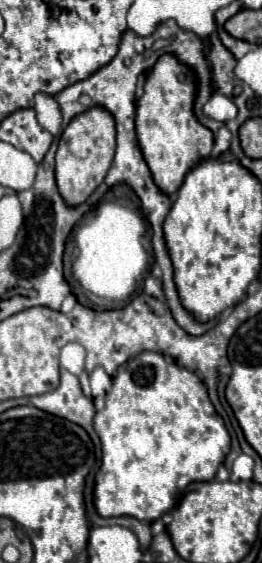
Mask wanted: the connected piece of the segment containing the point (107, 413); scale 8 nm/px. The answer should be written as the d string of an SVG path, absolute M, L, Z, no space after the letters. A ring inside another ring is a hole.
M140 352L116 372L104 408L94 416L94 430L102 440L102 466L96 474L94 506L100 516L134 516L152 522L172 510L190 482L214 480L218 466L230 452L230 434L210 402L208 390L196 372L170 364L158 352Z

